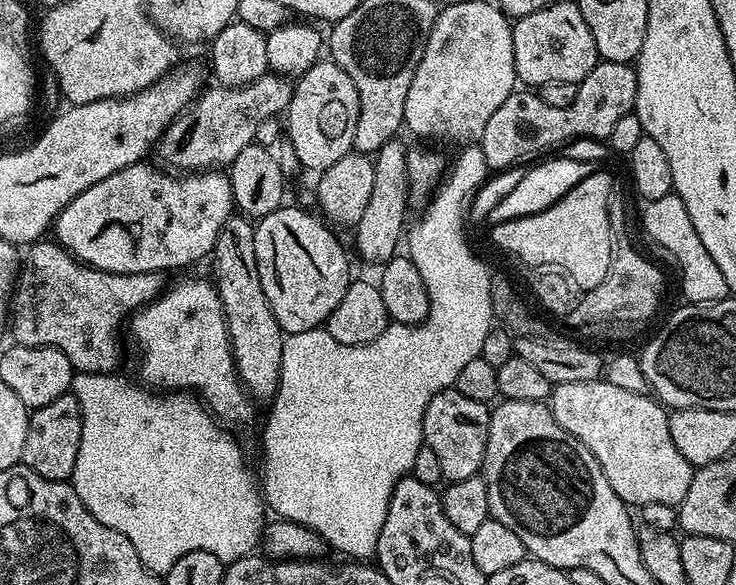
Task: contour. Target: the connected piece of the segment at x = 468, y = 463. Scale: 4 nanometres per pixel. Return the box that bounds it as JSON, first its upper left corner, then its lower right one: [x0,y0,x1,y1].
[422,390,489,481]

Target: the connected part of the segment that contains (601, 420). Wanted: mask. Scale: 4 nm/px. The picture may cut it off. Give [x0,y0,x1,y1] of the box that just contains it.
[550,378,694,506]

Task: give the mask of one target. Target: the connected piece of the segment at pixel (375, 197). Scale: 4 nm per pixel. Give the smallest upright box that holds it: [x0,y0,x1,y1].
[354,140,410,266]

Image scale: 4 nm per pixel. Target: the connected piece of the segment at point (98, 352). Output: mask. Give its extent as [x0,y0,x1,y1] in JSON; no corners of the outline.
[10,243,140,373]

